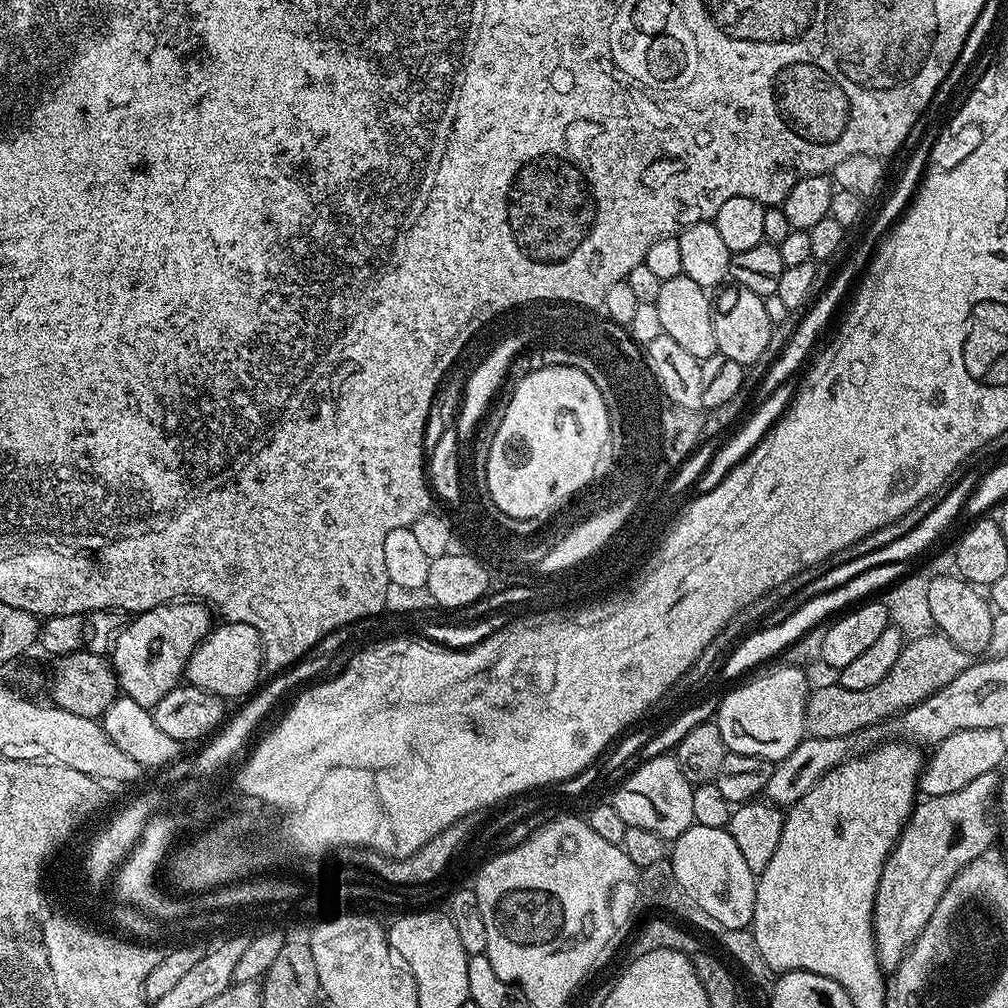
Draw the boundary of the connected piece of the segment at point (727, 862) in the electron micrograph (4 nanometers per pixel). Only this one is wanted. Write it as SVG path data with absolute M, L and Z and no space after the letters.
M692 823L684 833L671 845L670 861L673 866L674 878L679 891L687 898L693 899L704 916L708 915L721 929L745 928L751 925L754 918L754 902L756 901L757 873L746 866L746 861L734 843L734 838L727 828L702 826Z

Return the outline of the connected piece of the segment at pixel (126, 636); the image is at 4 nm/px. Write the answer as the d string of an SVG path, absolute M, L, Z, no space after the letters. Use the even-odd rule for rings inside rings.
M188 598L133 615L128 627L118 634L110 653L121 693L149 710L162 702L162 698L181 683L192 651L212 631L214 619L211 615L213 613L203 603Z

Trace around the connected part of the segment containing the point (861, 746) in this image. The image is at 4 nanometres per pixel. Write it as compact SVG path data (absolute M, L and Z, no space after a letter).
M873 726L863 728L842 738L818 738L808 736L786 758L782 758L773 767L770 782L764 787L763 795L777 806L791 806L799 802L812 787L834 766L852 759L857 754L863 754L879 745L885 739L883 727Z

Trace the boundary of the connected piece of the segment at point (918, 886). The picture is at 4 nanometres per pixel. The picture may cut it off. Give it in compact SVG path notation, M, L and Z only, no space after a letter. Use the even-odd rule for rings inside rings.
M996 772L981 774L962 786L962 790L954 790L954 794L938 794L921 799L912 809L912 816L905 824L902 834L897 838L892 852L882 866L882 878L878 880L878 890L874 898L874 914L872 915L872 937L876 940L876 957L885 973L895 973L902 958L910 950L910 946L918 934L930 922L930 914L934 906L942 898L946 886L974 858L978 858L987 848L993 847L996 841L996 824L998 825L998 793L1001 777Z

